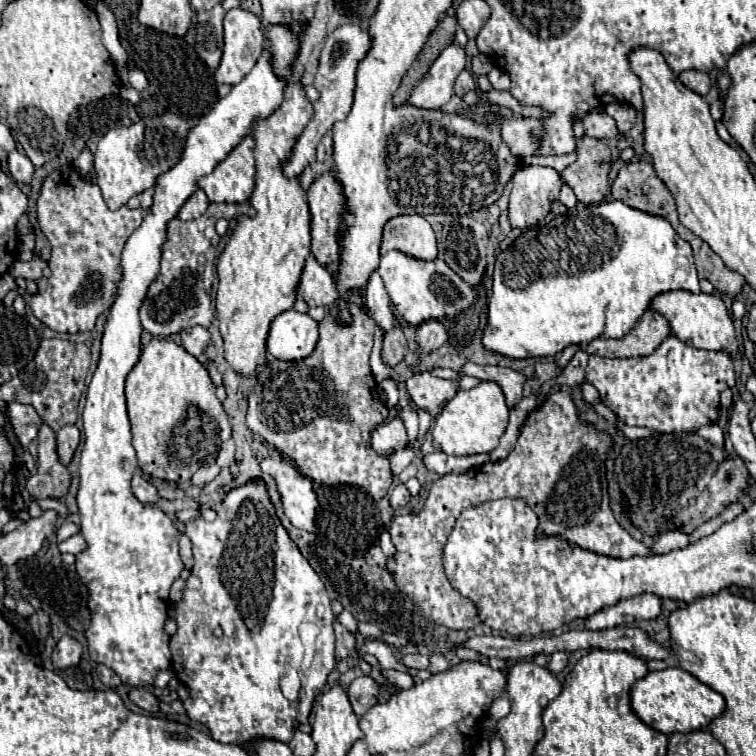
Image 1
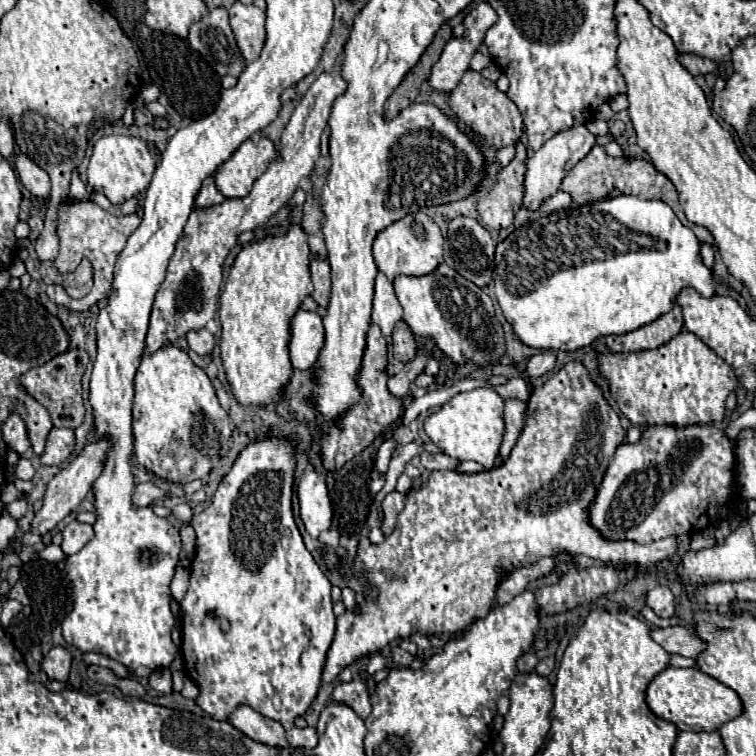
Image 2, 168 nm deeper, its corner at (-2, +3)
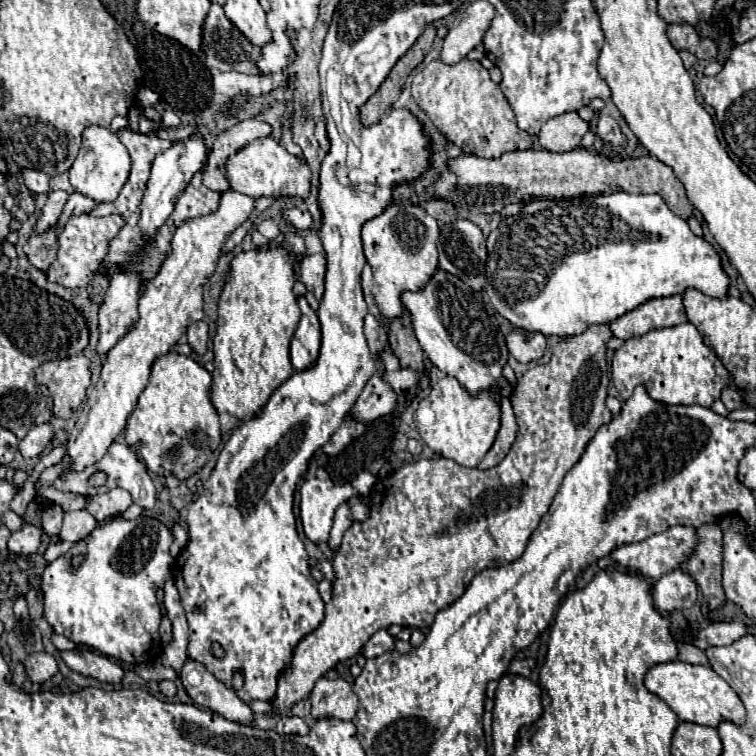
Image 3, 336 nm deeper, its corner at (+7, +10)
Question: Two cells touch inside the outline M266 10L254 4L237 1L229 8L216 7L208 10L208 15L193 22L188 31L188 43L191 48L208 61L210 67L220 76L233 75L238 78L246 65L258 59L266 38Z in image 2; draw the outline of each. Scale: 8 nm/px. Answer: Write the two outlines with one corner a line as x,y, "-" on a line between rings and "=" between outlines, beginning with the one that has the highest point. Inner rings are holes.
237,1
228,8
229,24
244,63
258,59
266,38
266,10
=
228,8
208,10
208,15
191,24
187,39
191,48
208,61
220,78
225,75
238,78
245,69
229,24

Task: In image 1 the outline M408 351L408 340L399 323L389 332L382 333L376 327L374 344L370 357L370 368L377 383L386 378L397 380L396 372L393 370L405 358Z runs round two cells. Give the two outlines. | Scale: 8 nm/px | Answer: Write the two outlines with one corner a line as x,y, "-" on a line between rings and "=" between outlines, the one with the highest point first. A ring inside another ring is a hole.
399,323
383,334
381,358
387,367
393,369
405,358
408,351
408,340
=
376,327
376,334
374,335
374,344
370,357
370,368
377,383
381,383
382,380
385,380
386,378
393,378
397,380
398,377
396,372
390,367
387,367
381,358
382,337
382,331
380,328

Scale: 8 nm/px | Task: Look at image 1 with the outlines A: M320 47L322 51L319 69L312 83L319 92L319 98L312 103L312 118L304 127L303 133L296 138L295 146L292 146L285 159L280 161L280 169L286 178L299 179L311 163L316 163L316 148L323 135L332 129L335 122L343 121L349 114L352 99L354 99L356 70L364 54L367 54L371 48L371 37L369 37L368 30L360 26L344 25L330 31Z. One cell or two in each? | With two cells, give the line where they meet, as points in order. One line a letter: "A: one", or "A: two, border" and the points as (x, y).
A: one

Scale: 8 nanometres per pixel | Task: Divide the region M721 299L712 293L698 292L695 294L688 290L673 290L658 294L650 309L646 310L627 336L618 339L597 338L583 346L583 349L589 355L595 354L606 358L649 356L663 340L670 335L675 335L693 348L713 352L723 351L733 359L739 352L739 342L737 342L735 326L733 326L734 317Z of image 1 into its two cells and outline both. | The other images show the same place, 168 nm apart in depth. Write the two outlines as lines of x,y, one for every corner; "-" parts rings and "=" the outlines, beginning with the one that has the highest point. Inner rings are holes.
673,290
658,294
650,309
665,316
669,321
672,335
677,336
685,344
713,352
723,351
733,359
739,352
739,342
737,342
735,326
733,326
734,317
721,299
712,293
698,292
695,294
688,290
=
648,309
627,336
618,339
597,338
583,349
589,355
606,358
649,356
670,335
670,324
665,316

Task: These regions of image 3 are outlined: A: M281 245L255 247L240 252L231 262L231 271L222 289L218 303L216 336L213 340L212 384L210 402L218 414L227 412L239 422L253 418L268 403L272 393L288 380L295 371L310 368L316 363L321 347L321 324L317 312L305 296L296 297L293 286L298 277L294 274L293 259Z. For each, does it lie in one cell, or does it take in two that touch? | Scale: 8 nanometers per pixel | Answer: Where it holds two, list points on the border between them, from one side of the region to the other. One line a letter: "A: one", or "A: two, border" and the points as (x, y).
A: two, border (297, 297), (296, 303), (299, 307), (300, 317), (289, 343), (289, 357), (295, 370)

